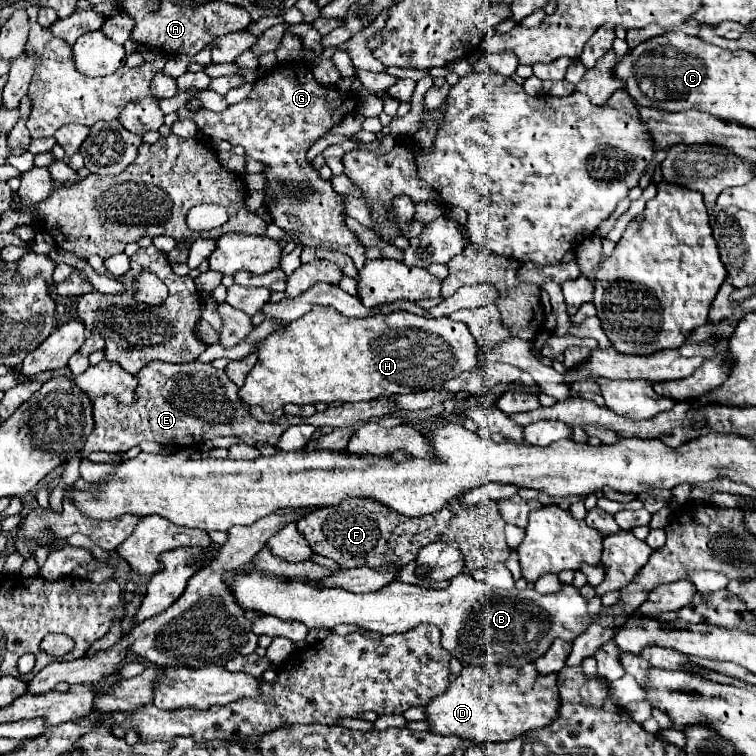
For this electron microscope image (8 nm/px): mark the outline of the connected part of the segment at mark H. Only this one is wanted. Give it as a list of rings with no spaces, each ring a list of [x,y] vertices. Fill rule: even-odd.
[[[314,305],[304,317],[286,323],[280,333],[272,331],[266,339],[256,343],[256,353],[258,363],[246,375],[238,395],[246,405],[262,407],[264,413],[274,413],[288,403],[368,401],[390,393],[418,393],[426,389],[440,391],[456,373],[478,365],[474,337],[464,323],[456,323],[450,317],[426,319],[408,311],[392,311],[388,315],[348,319],[328,305]]]

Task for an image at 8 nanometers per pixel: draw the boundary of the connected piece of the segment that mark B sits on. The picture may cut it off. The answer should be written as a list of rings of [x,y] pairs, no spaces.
[[[246,573],[246,575],[236,575],[234,581],[230,583],[230,589],[236,597],[236,601],[240,601],[240,605],[246,611],[258,611],[262,615],[276,615],[280,619],[292,619],[292,621],[302,621],[304,625],[308,625],[310,629],[314,627],[336,627],[342,623],[356,623],[364,629],[370,631],[378,631],[378,633],[404,633],[410,631],[414,627],[418,627],[420,623],[428,623],[428,625],[436,625],[442,631],[442,647],[454,655],[456,659],[460,659],[464,665],[482,665],[482,663],[498,663],[498,665],[512,665],[512,667],[520,667],[524,663],[534,661],[536,657],[540,657],[540,653],[544,653],[544,649],[548,649],[548,645],[560,637],[564,641],[574,641],[578,635],[582,635],[590,623],[602,615],[608,615],[612,611],[612,607],[602,607],[600,613],[592,615],[588,611],[588,601],[578,593],[578,589],[570,583],[562,583],[560,591],[550,593],[550,595],[542,595],[536,593],[534,589],[526,589],[520,593],[514,593],[512,597],[498,597],[492,595],[488,597],[488,583],[484,581],[476,581],[472,575],[456,575],[448,581],[448,587],[424,587],[424,585],[406,585],[400,581],[392,581],[388,585],[384,585],[378,591],[372,593],[350,593],[338,587],[312,587],[308,585],[308,579],[278,579],[278,577],[268,577],[268,575],[260,575],[260,573]]]

